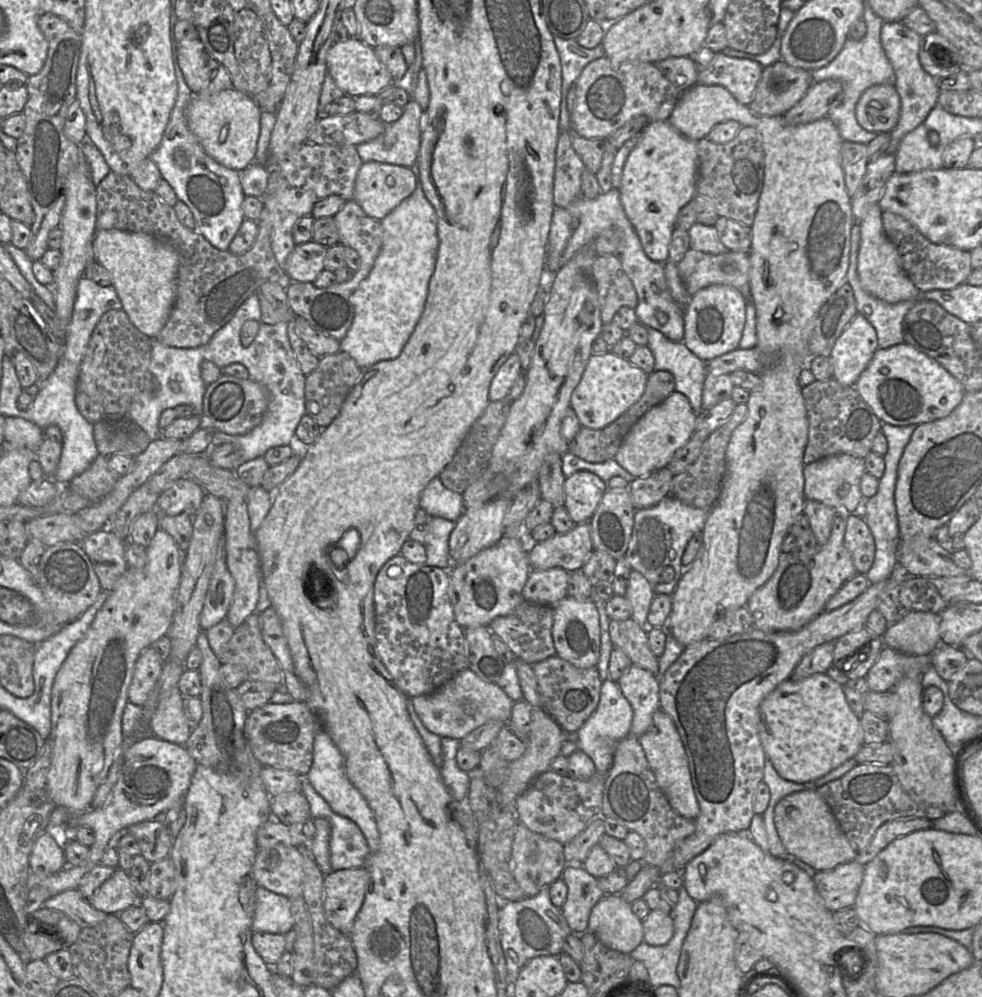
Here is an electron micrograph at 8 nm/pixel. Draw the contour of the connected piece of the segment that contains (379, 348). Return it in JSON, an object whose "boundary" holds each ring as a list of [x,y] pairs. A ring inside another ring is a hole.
{"boundary":[[[417,166],[411,168],[416,175],[416,188],[409,197],[380,220],[383,229],[381,251],[368,276],[359,283],[350,297],[354,318],[340,341],[340,350],[349,354],[362,369],[379,361],[394,359],[401,353],[424,310],[429,281],[435,270],[439,246],[437,214],[424,194]]]}

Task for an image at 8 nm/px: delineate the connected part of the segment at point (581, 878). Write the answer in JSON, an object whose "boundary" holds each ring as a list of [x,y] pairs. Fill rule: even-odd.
{"boundary":[[[580,861],[565,865],[561,878],[567,886],[567,897],[561,912],[571,930],[583,934],[588,929],[592,908],[605,893]]]}

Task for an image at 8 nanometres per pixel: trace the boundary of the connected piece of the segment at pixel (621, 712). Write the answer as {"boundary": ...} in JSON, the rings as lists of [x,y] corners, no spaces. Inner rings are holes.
{"boundary":[[[607,678],[601,684],[600,698],[596,709],[574,734],[577,749],[583,751],[592,760],[597,773],[607,775],[617,744],[630,735],[632,718],[631,705],[617,683]]]}

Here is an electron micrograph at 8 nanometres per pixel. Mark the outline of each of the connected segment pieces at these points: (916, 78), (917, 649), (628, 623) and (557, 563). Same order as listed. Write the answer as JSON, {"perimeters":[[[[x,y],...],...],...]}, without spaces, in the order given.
{"perimeters":[[[[901,21],[885,22],[880,32],[881,44],[895,75],[895,88],[900,96],[900,116],[896,127],[890,132],[888,153],[895,154],[901,140],[926,120],[938,105],[939,86],[937,79],[928,74],[920,64],[919,49],[923,36],[911,30]]],[[[910,611],[903,612],[895,623],[889,625],[882,636],[885,646],[912,655],[931,655],[941,643],[939,613]]],[[[633,618],[610,620],[609,635],[613,647],[621,649],[631,660],[645,670],[658,675],[658,657],[649,648],[648,629],[641,627]]],[[[589,522],[576,524],[567,533],[531,544],[529,563],[531,569],[548,570],[560,567],[568,572],[581,570],[593,550]]]]}

